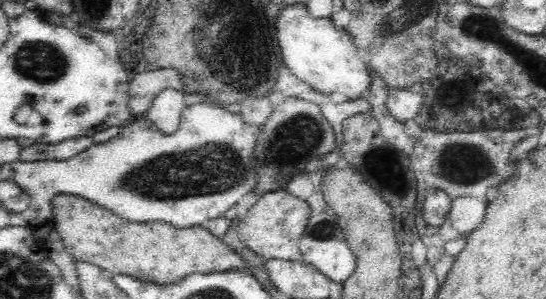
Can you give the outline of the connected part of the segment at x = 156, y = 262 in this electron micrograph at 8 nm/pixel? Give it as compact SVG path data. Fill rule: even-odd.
M71 194L55 195L51 199L54 231L62 241L64 251L76 261L99 265L113 275L131 275L141 281L175 283L185 275L229 271L247 266L239 253L232 250L203 226L179 229L169 223L131 223L115 217L111 211Z

